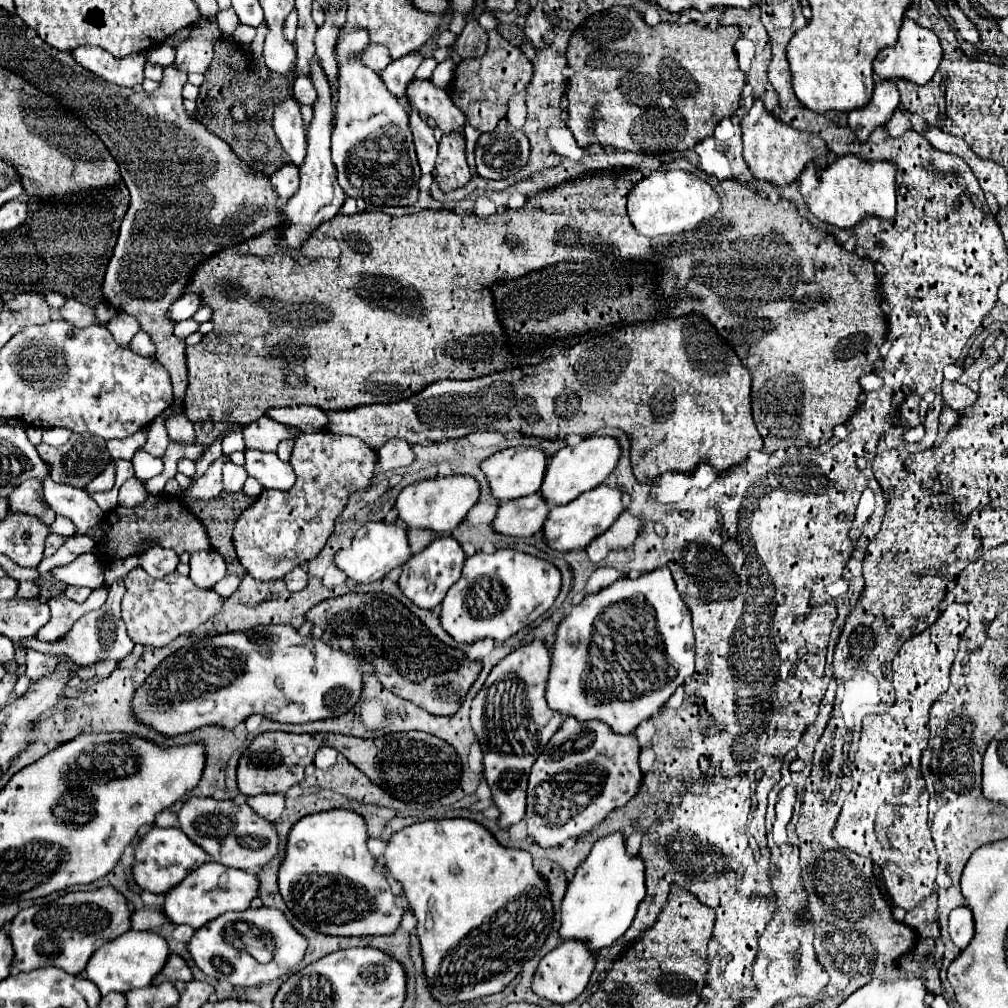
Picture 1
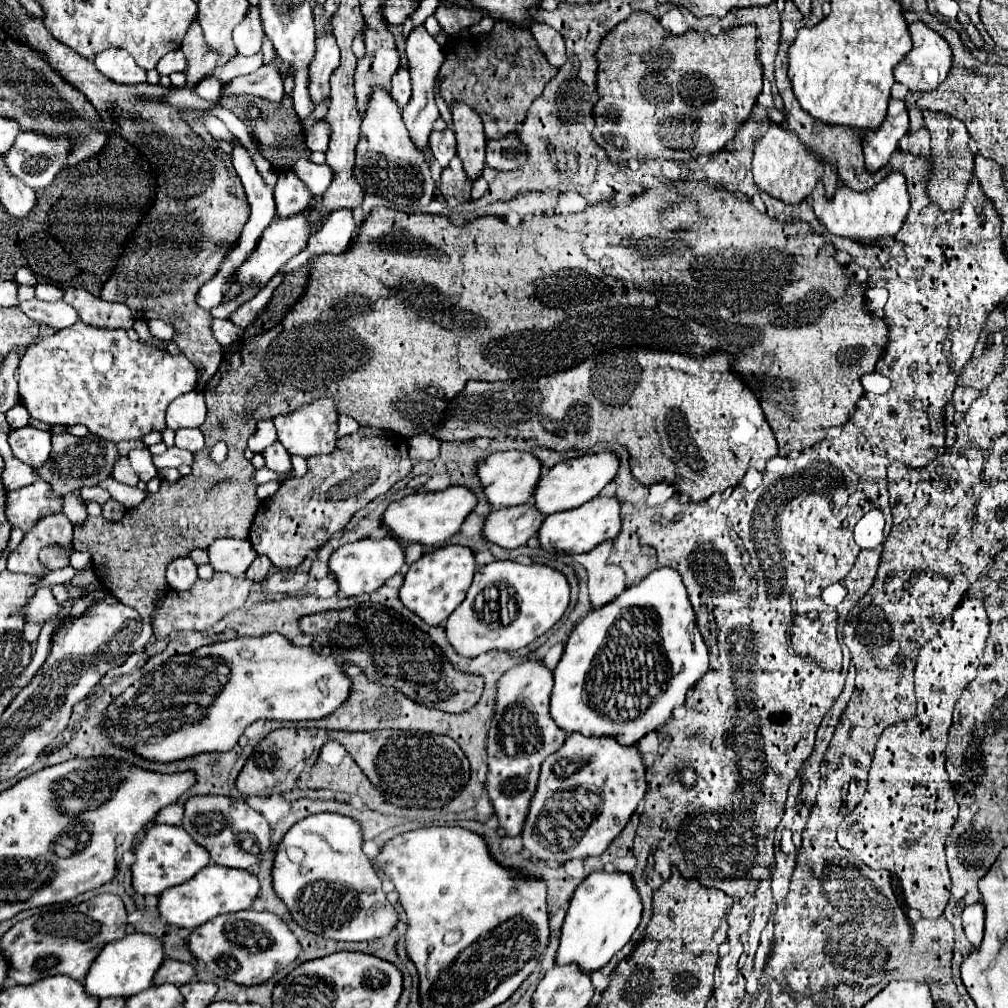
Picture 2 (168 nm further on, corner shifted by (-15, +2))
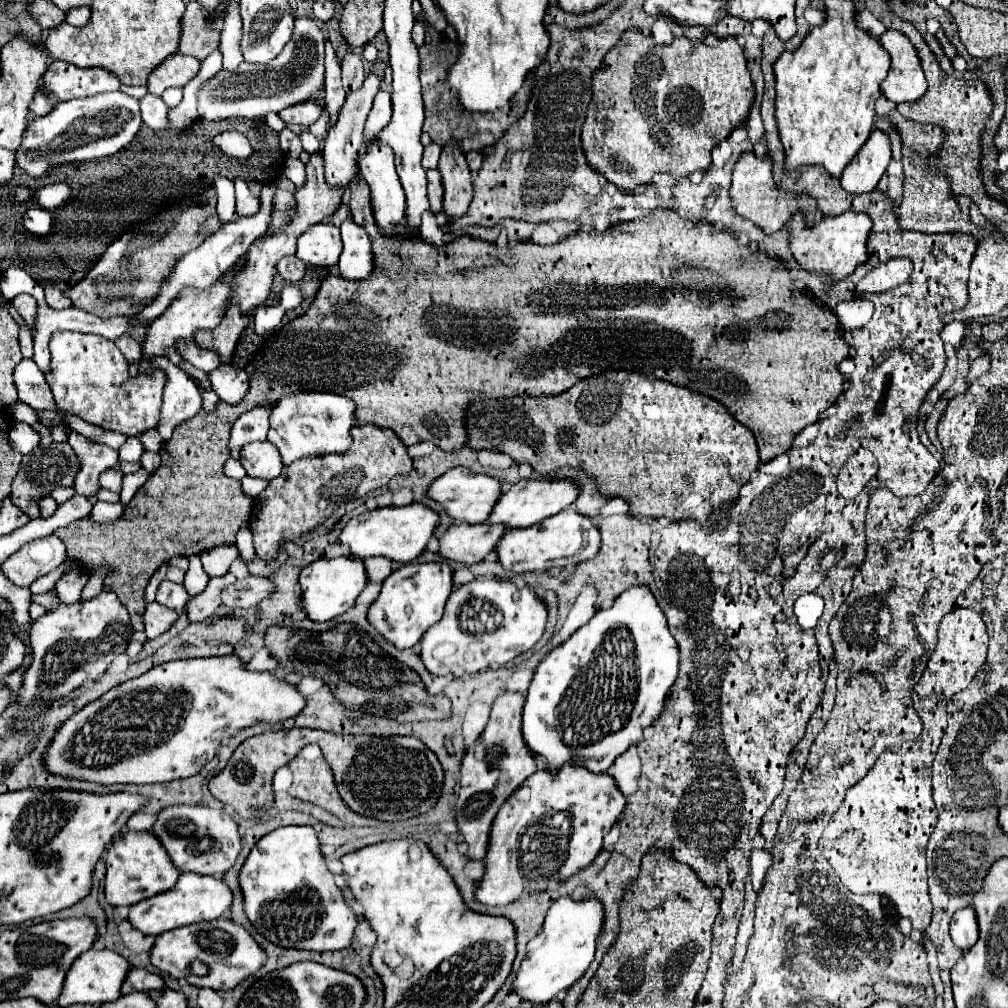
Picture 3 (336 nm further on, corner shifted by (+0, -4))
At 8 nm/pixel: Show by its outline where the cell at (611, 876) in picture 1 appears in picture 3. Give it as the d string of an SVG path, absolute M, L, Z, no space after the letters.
M564 895L556 899L546 913L542 931L526 947L526 957L514 981L514 993L530 1003L546 1003L562 997L562 991L588 971L596 951L596 939L604 929L604 919L604 905L596 897L574 899Z

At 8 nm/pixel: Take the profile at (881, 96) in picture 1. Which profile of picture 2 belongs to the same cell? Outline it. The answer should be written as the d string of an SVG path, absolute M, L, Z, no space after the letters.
M891 99L889 111L883 125L867 137L867 145L863 145L867 173L877 173L887 167L891 155L897 151L899 141L909 131L909 115L905 109L905 101Z

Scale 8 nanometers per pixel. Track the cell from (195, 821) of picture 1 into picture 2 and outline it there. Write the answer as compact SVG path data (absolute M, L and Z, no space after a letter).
M221 795L189 797L185 803L185 815L181 827L201 845L215 865L249 869L261 861L269 849L271 829L261 813L251 809L243 799L231 799Z

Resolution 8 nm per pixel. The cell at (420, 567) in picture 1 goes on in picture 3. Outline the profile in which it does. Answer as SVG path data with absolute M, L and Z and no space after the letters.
M446 561L402 565L382 583L378 599L370 605L368 619L398 649L410 649L422 639L428 627L442 617L444 603L452 593L452 587L452 569Z

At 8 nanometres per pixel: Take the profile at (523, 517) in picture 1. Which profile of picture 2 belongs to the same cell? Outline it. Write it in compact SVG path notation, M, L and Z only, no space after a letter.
M531 505L491 511L483 523L483 539L503 549L517 549L539 531L543 515Z

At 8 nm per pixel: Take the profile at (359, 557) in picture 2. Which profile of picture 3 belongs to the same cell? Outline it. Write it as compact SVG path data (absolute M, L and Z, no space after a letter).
M336 557L336 559L318 559L302 569L300 573L300 585L302 585L302 601L304 609L310 619L314 621L328 621L344 611L348 611L356 597L362 593L362 589L368 583L368 573L362 559L356 557Z

